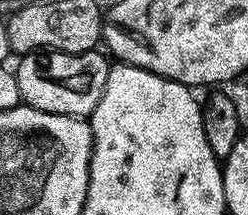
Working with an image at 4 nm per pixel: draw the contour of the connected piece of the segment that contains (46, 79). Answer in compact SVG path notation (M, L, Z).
M39 50L25 53L16 67L18 85L23 101L36 110L44 110L61 116L89 117L104 94L108 82L111 61L101 51L56 52Z

